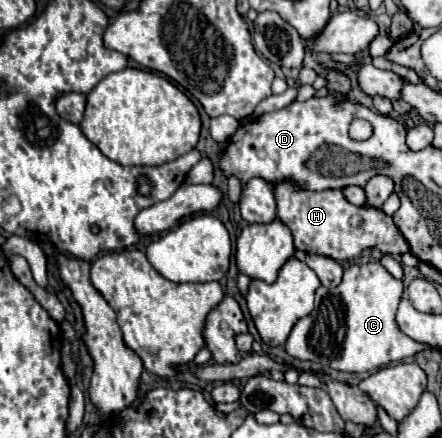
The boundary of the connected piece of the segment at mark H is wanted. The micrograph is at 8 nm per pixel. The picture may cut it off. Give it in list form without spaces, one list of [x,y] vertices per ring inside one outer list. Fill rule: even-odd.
[[[282,179],[272,185],[272,191],[278,203],[278,217],[292,231],[296,249],[326,255],[336,261],[354,259],[370,247],[388,255],[402,255],[408,251],[408,245],[404,243],[404,237],[400,235],[392,217],[388,217],[382,209],[352,205],[344,197],[342,189],[314,193],[300,187],[294,179]],[[356,217],[360,217],[362,221],[358,223]]]

